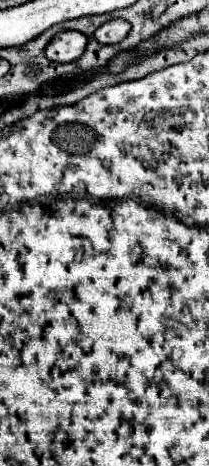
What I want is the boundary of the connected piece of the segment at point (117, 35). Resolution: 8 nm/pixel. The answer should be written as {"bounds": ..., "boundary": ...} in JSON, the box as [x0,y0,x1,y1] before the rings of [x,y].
{"bounds":[95,20,131,44],"boundary":[[[109,20],[95,30],[95,40],[101,44],[117,44],[129,34],[131,26],[125,20]]]}

